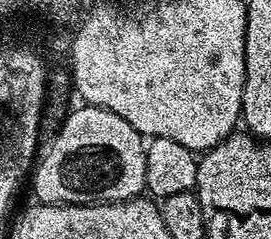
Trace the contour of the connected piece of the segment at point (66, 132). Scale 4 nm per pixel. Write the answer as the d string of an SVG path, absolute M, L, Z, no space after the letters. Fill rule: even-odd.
M87 104L73 109L55 138L47 143L48 151L39 155L40 163L36 166L36 175L32 178L32 186L41 203L63 204L66 206L91 206L98 202L125 202L131 198L139 198L146 187L146 142L132 127L109 110L100 106Z

